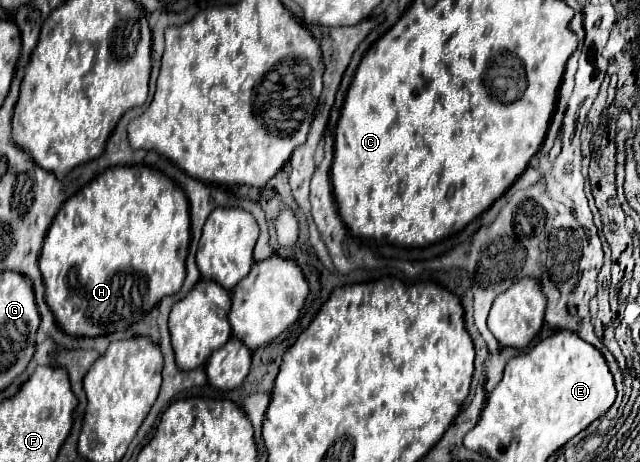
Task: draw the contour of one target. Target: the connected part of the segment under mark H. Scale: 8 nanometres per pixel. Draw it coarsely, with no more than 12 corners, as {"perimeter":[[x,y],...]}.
{"perimeter":[[143,164],[63,204],[39,256],[69,336],[187,276],[187,196]]}

